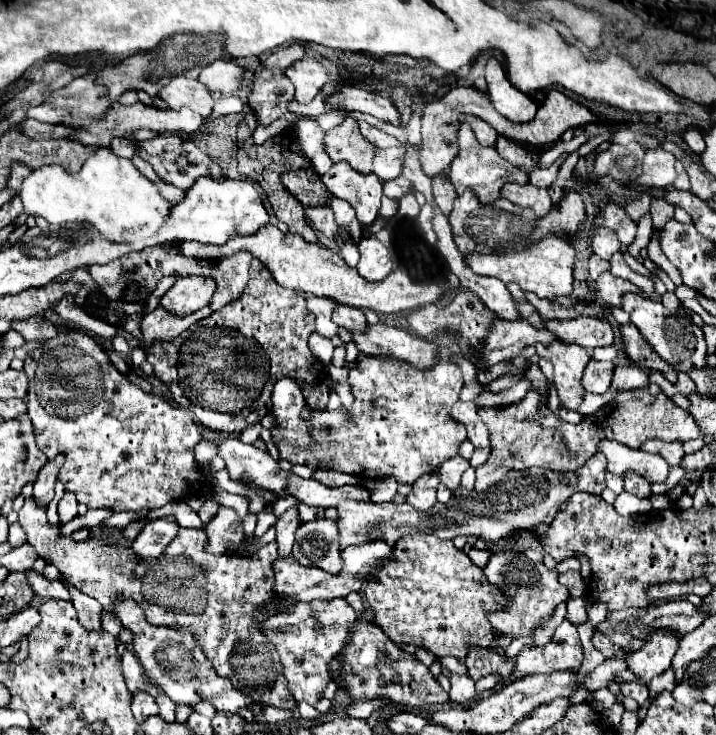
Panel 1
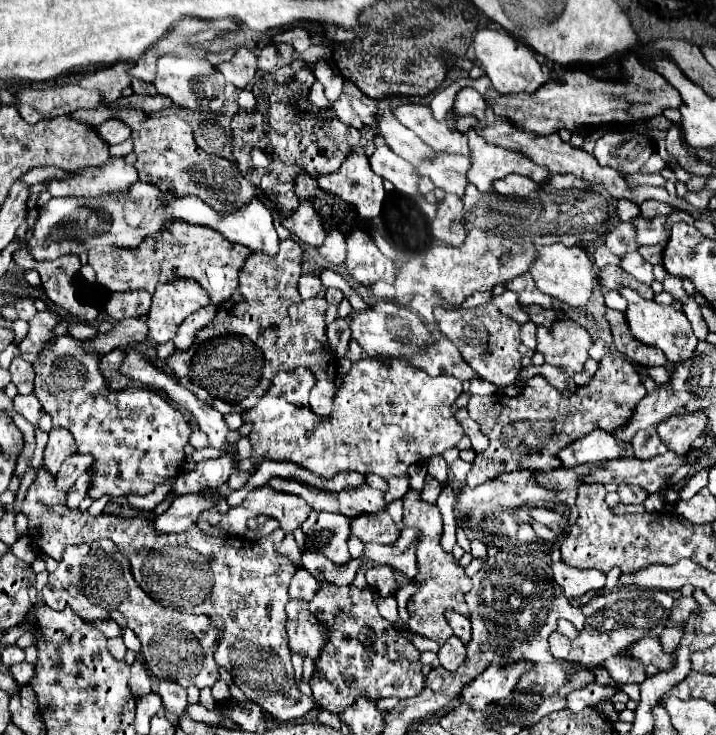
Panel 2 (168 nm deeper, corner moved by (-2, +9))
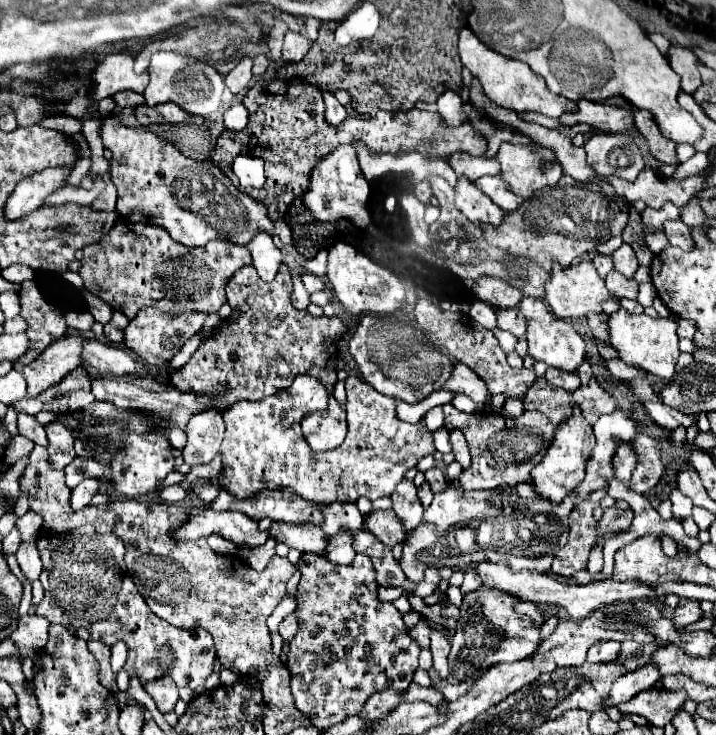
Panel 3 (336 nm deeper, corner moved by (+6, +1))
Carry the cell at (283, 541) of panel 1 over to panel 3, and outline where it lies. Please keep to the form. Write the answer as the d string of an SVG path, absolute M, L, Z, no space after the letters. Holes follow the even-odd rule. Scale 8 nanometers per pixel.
M272 522L268 530L276 540L286 542L290 548L300 552L314 552L320 554L324 550L326 534L322 528L314 524L296 524L296 522Z

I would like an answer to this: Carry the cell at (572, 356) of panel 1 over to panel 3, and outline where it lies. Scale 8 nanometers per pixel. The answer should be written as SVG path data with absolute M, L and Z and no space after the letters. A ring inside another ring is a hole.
M524 298L518 308L528 320L528 334L526 334L528 354L534 360L546 362L552 368L558 368L558 370L564 370L564 372L576 372L576 368L584 362L586 348L584 348L582 336L572 328L572 324L562 320L562 318L556 318L548 310L548 306L542 300L536 300L536 298Z

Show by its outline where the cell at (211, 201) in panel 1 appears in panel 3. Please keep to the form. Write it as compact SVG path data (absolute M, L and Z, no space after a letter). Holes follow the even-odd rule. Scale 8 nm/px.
M256 230L256 236L252 236L252 240L246 244L246 248L250 250L252 266L256 268L258 276L264 282L272 282L282 264L282 254L274 246L272 236L264 230Z

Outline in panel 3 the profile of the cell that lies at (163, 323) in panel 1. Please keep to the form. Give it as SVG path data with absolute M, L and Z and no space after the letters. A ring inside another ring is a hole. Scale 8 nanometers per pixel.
M64 336L56 340L56 344L50 344L32 364L14 364L18 372L28 382L28 396L36 396L42 390L54 386L60 382L68 372L80 366L80 348L88 338L84 336Z

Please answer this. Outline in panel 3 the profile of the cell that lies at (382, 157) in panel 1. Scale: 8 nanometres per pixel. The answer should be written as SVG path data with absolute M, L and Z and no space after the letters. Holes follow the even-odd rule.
M458 178L456 186L456 208L474 224L494 224L498 226L506 212L498 208L484 192L480 192L468 178Z

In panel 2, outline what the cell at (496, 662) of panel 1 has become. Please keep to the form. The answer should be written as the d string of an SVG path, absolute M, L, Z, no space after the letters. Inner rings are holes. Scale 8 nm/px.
M446 610L446 618L448 618L448 624L452 626L454 634L466 644L470 640L470 620L458 612L452 612L452 610Z

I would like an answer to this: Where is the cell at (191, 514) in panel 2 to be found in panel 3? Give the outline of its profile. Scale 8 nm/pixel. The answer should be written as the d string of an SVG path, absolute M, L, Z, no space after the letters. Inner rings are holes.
M194 506L186 520L172 526L170 534L178 540L198 540L202 536L220 534L236 544L262 546L268 532L260 532L256 522L242 512L216 512L210 506Z

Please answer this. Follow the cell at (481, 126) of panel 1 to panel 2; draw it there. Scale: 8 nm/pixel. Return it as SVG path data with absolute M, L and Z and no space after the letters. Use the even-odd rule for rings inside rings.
M466 86L466 88L460 88L458 90L456 100L454 100L454 108L460 114L474 114L476 118L482 120L482 116L478 112L484 112L486 110L486 102L482 100L482 96L474 88Z

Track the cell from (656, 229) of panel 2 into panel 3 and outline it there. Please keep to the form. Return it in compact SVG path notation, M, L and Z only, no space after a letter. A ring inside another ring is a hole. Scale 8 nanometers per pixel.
M666 220L664 222L664 234L668 236L670 244L680 246L684 250L690 250L694 246L692 238L690 238L690 228L682 222L682 220Z

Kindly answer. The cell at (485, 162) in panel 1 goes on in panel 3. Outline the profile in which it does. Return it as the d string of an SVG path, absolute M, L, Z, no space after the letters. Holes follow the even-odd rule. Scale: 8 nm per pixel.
M502 142L498 154L494 156L500 164L500 178L522 198L530 198L542 186L554 186L564 174L560 164L548 162L548 172L542 174L542 158L526 146Z

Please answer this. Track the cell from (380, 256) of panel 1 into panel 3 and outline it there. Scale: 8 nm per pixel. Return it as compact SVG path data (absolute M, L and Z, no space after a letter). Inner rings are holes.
M336 242L330 248L326 276L334 288L334 294L340 300L340 304L354 316L392 314L392 312L400 310L400 306L404 302L404 282L394 272L372 262L368 256L364 256L362 252L358 252L354 246L350 246L346 242Z

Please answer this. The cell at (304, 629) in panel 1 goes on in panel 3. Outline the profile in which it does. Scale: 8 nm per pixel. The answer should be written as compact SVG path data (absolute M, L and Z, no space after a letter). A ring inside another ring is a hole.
M290 614L280 622L280 636L286 642L292 642L292 636L296 636L296 628L298 628L298 618L294 614Z

